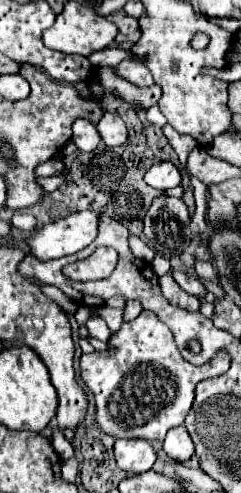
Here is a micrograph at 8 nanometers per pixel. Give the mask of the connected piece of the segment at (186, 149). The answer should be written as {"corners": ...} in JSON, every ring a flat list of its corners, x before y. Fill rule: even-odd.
{"corners":[[165,126,165,128,163,128,163,134,165,134,167,140,171,142,171,146,173,146,173,150,177,152,181,164,185,164,189,152,197,146,197,142,195,142,191,136,187,136,187,134,179,134,179,132,177,132,175,128,171,128,171,126]]}

